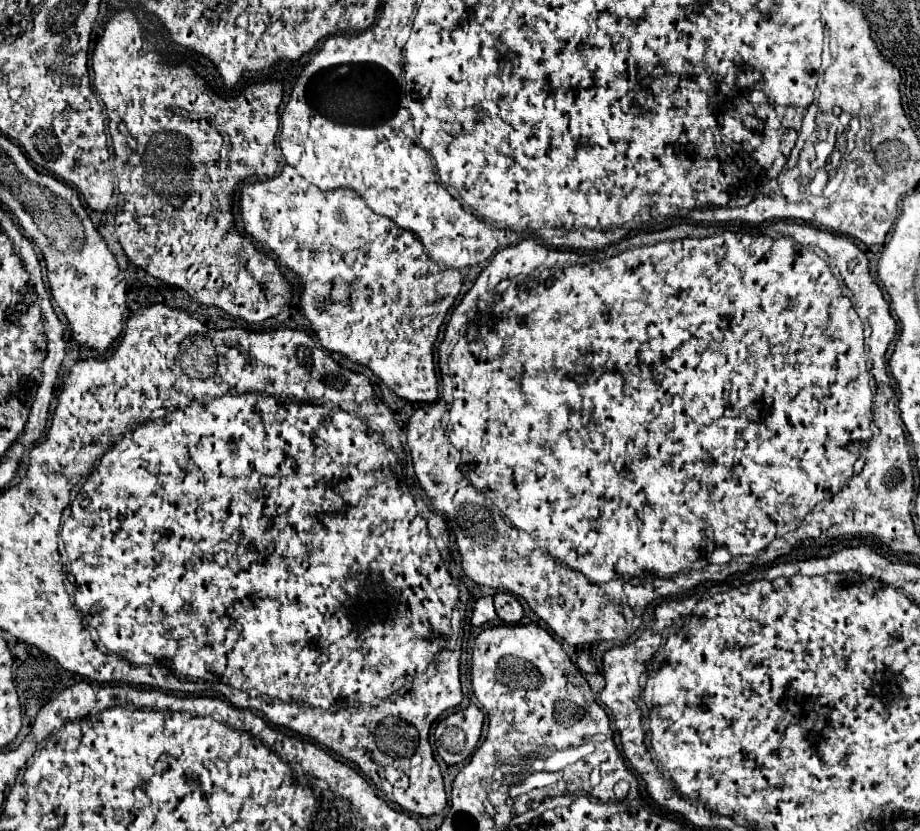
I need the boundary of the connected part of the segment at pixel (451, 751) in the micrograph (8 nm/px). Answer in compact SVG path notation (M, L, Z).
M475 704L449 714L435 728L435 746L439 756L447 764L465 762L473 754L481 738L481 730L483 712Z

